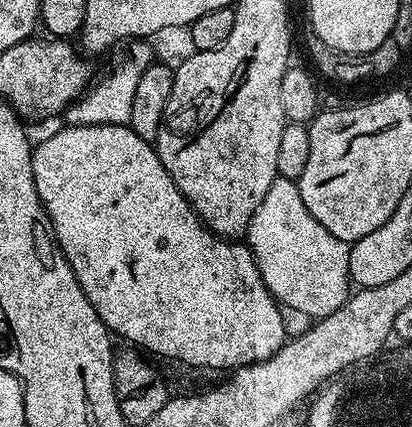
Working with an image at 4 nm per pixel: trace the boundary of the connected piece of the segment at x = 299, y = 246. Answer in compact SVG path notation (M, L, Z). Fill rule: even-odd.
M278 176L271 182L271 190L267 190L263 202L259 202L259 210L255 210L249 223L247 243L267 290L278 304L284 306L281 317L286 337L304 336L311 327L309 316L320 318L335 314L335 310L343 307L349 299L350 245L315 222L299 194L296 180Z

